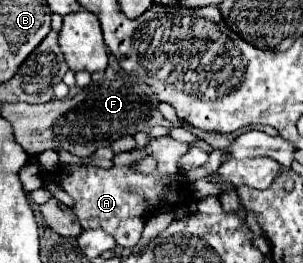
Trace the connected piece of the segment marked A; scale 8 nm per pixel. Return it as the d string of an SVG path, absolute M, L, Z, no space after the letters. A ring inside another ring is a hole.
M153 137L145 147L133 147L131 151L117 153L113 157L115 167L91 167L91 165L63 165L57 175L57 185L75 201L71 207L83 229L103 229L115 237L121 247L135 247L139 243L145 221L157 211L175 209L187 205L193 199L189 183L179 171L179 159L189 151L187 143L175 141L171 137ZM143 155L153 155L157 159L157 171L153 175L141 175L129 171L129 163L137 163ZM169 177L169 183L161 179Z

